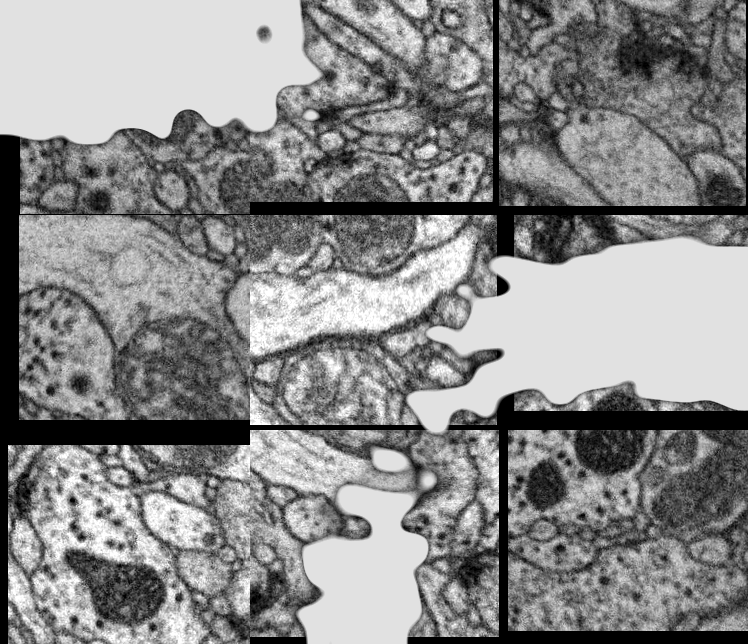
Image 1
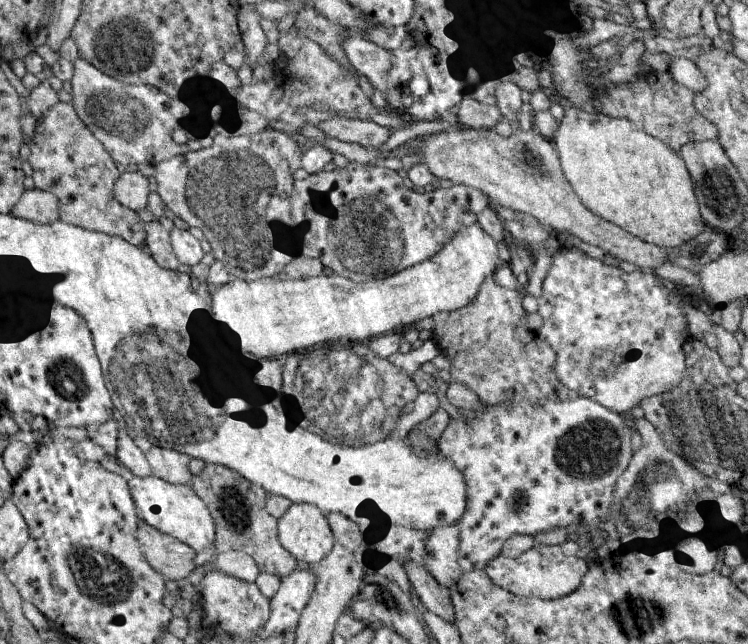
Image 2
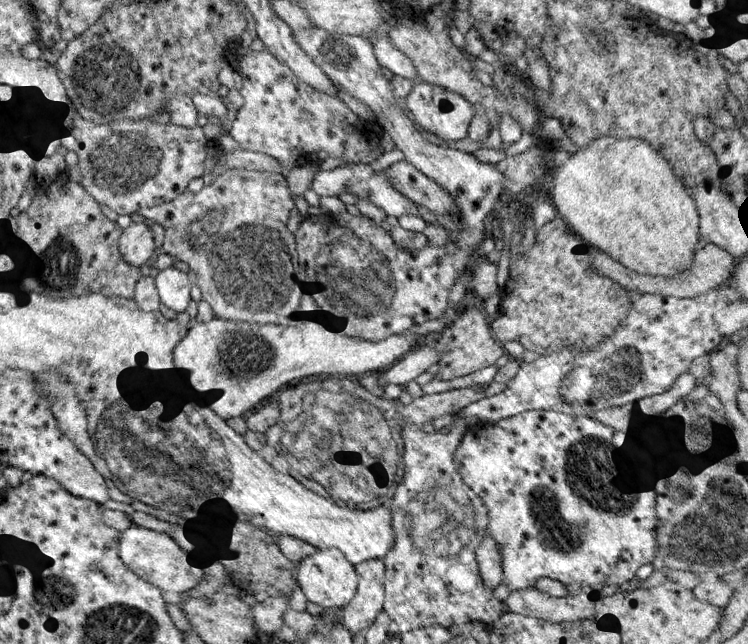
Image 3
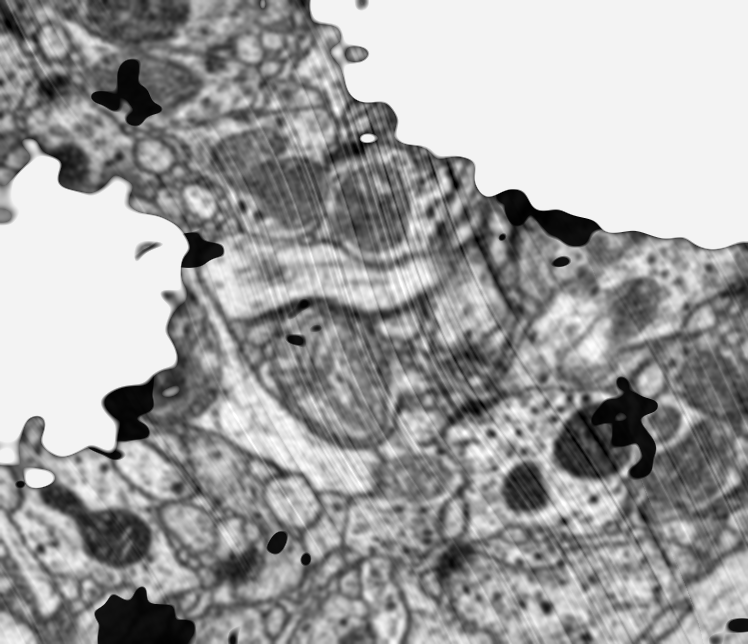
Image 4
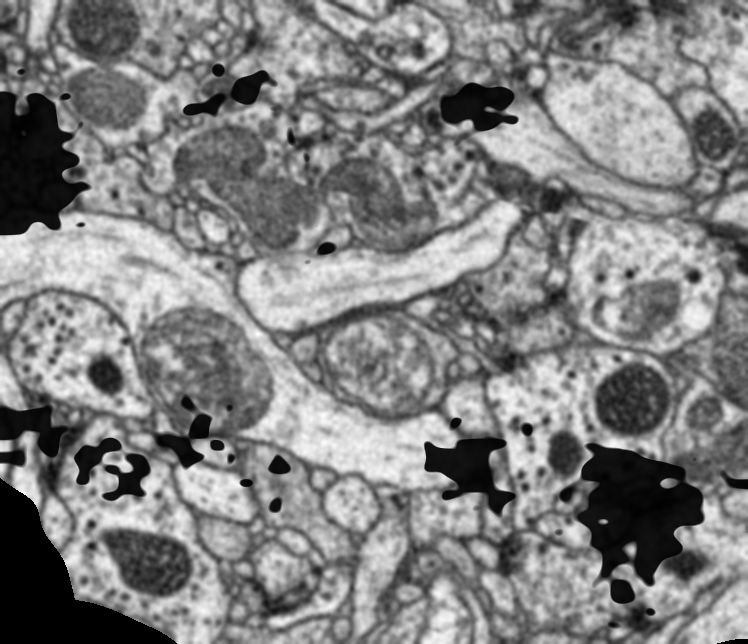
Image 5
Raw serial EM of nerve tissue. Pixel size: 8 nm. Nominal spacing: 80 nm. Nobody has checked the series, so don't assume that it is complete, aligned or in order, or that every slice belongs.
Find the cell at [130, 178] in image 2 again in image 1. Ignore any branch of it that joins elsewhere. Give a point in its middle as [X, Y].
[172, 190]

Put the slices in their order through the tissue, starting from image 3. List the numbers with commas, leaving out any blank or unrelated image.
3, 4, 1, 5, 2

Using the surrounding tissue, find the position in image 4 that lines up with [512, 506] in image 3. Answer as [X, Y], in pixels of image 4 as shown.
[497, 473]

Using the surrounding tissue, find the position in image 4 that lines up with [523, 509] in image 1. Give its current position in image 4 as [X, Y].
[490, 512]

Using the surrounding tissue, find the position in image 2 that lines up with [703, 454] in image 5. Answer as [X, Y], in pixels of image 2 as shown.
[659, 508]

